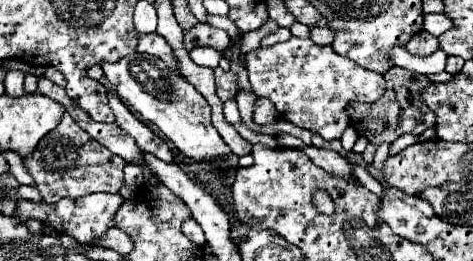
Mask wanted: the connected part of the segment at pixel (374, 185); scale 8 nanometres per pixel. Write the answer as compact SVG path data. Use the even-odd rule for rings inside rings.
M352 165L352 173L356 175L356 179L358 179L366 189L370 189L370 191L376 193L376 195L382 195L382 185L380 185L362 165Z

